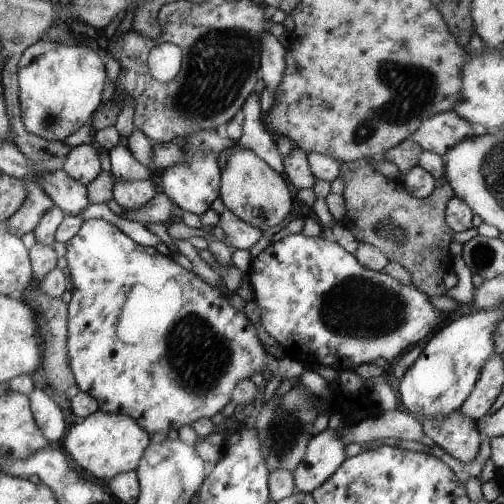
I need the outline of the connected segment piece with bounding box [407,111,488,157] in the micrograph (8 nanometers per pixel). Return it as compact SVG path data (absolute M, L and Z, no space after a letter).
M452 111L438 112L430 116L420 124L419 131L407 138L418 142L423 150L434 152L444 157L446 150L450 150L456 142L462 142L464 138L487 134L484 126L474 124L470 126L464 118Z

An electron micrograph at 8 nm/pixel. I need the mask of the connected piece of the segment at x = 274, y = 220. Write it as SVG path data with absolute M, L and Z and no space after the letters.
M238 148L228 156L226 166L221 171L219 196L226 209L246 224L262 231L284 222L294 206L286 180L278 172L274 172L258 153L248 148Z

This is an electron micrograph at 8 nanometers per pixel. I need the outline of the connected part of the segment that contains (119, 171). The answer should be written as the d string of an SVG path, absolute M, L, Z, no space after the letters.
M120 142L109 153L113 164L113 174L118 180L147 180L152 177L152 170L146 168L144 164L140 164L134 154L132 148L125 143Z

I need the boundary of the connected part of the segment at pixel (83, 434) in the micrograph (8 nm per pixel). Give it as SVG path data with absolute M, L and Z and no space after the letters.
M100 410L70 429L64 449L77 467L107 482L139 468L144 452L150 446L151 436L127 413Z

